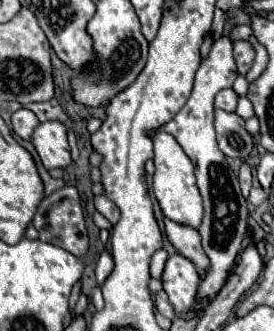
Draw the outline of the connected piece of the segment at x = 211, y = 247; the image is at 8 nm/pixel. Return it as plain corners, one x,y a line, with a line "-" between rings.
227,36
215,40
209,58
205,58
195,74
195,86
193,92
187,100
187,104
163,126
159,126
157,130
149,130
147,136
153,136
161,130
169,132
171,136
177,138
177,142
181,144
181,148
185,150
185,154
193,160
195,166
195,176
197,176
197,186
203,198
203,222
197,228
199,236
201,236
201,246
209,258
209,270
205,272
205,278
199,284
199,292
197,292
197,300
199,302
209,302
213,300
219,290
225,286
229,270
237,258
237,252
241,248
243,236
247,232
249,226
249,210
247,210
247,200
241,194
239,188
239,180
235,176
235,172
229,168
229,162
225,158
225,154
221,154
217,140
215,140
215,128
213,128
213,98
219,90
233,86
235,78
237,78
237,64
233,58
233,44

